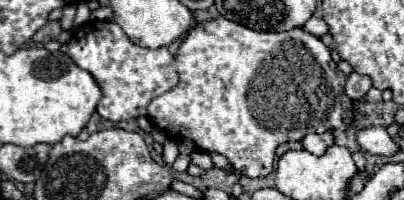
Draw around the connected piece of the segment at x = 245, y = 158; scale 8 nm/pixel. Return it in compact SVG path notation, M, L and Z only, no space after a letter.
M219 16L189 30L175 54L175 64L179 84L149 102L149 122L165 132L169 140L189 138L199 150L225 156L237 172L249 178L265 178L271 174L275 148L287 142L289 130L299 126L299 116L301 128L317 134L345 130L345 120L349 118L349 124L355 120L355 102L345 94L345 74L333 62L327 46L303 28L289 32L255 32Z

